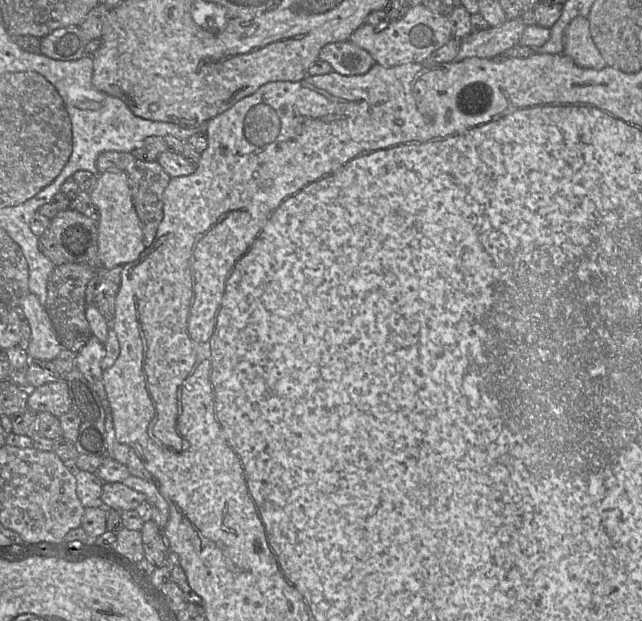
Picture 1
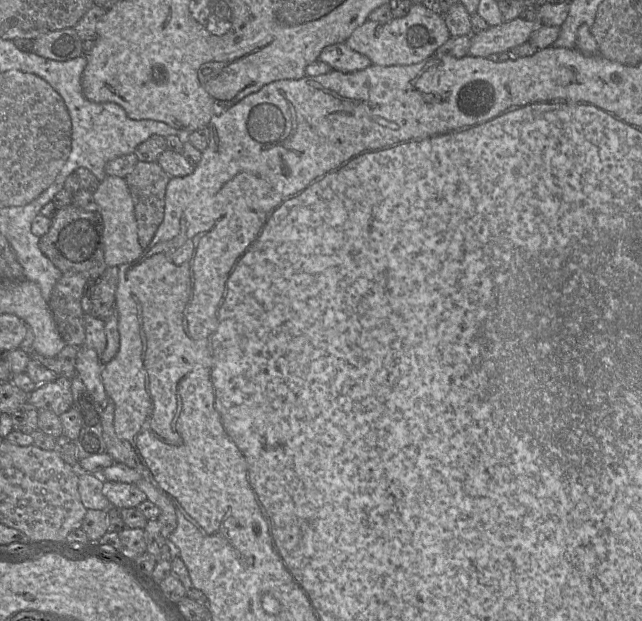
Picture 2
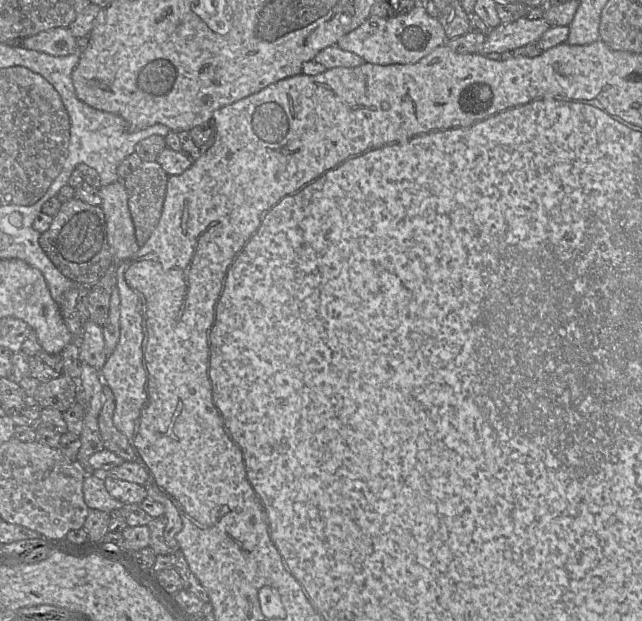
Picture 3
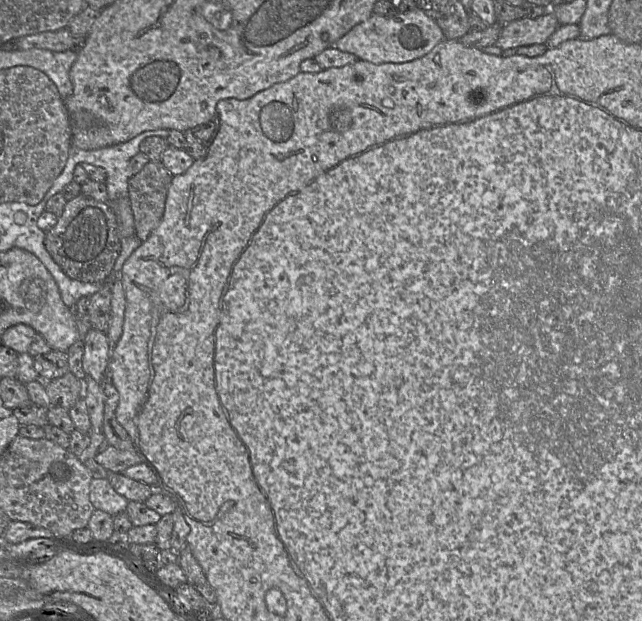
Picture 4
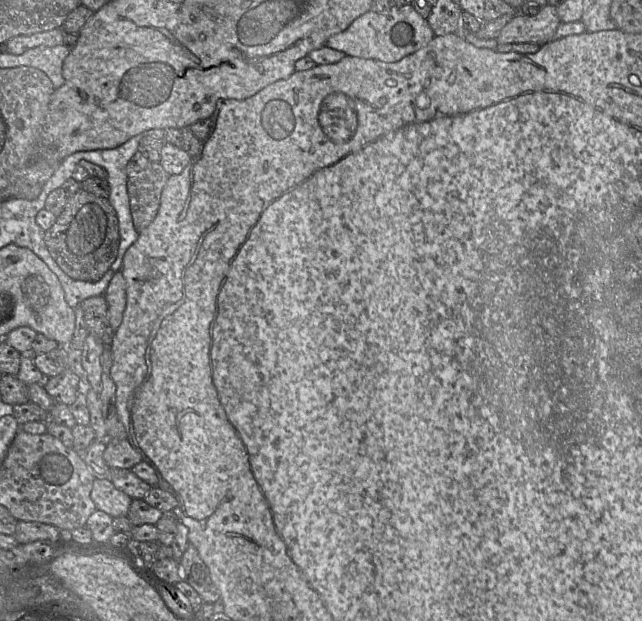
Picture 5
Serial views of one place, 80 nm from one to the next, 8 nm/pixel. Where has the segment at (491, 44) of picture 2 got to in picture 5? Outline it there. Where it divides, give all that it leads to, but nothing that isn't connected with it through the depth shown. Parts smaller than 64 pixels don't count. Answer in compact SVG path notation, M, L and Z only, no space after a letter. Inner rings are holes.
M545 5L536 16L516 14L497 37L498 43L537 43L545 45L552 40L561 24L557 9Z

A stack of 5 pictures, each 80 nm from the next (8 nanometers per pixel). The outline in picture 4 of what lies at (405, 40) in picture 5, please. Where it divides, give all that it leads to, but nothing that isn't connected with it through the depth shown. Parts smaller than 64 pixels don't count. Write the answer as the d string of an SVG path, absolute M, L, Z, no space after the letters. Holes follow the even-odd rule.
M416 8L407 13L373 14L364 22L354 26L336 41L333 47L374 64L405 63L425 56L444 39L444 34L436 21L420 8Z

